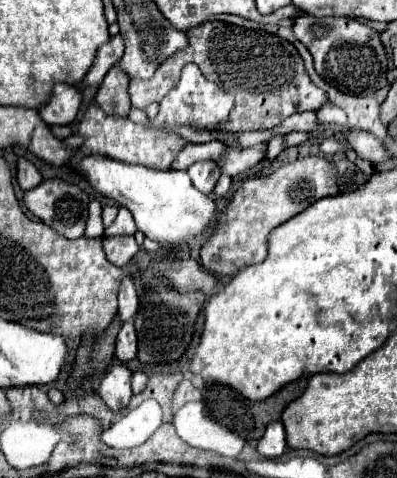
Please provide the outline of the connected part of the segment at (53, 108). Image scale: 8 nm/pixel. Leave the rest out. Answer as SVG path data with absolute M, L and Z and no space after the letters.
M58 83L54 85L50 103L38 109L38 113L48 125L70 125L78 115L80 103L82 103L82 95L76 87Z

